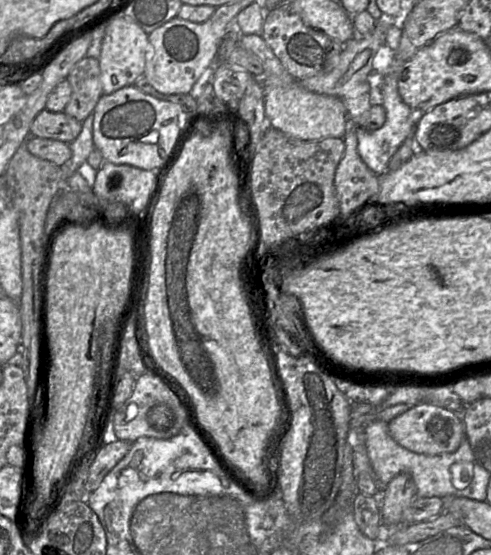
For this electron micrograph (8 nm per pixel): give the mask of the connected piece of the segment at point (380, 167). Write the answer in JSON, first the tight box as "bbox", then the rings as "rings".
{"bbox":[356,72,424,175],"rings":[[[397,72],[389,73],[382,79],[381,105],[386,111],[386,121],[384,125],[377,130],[366,130],[362,127],[357,127],[356,130],[358,153],[362,161],[377,175],[386,173],[392,156],[413,131],[415,134],[415,128],[424,114],[422,111],[412,110],[403,102],[398,92],[397,81]]]}

